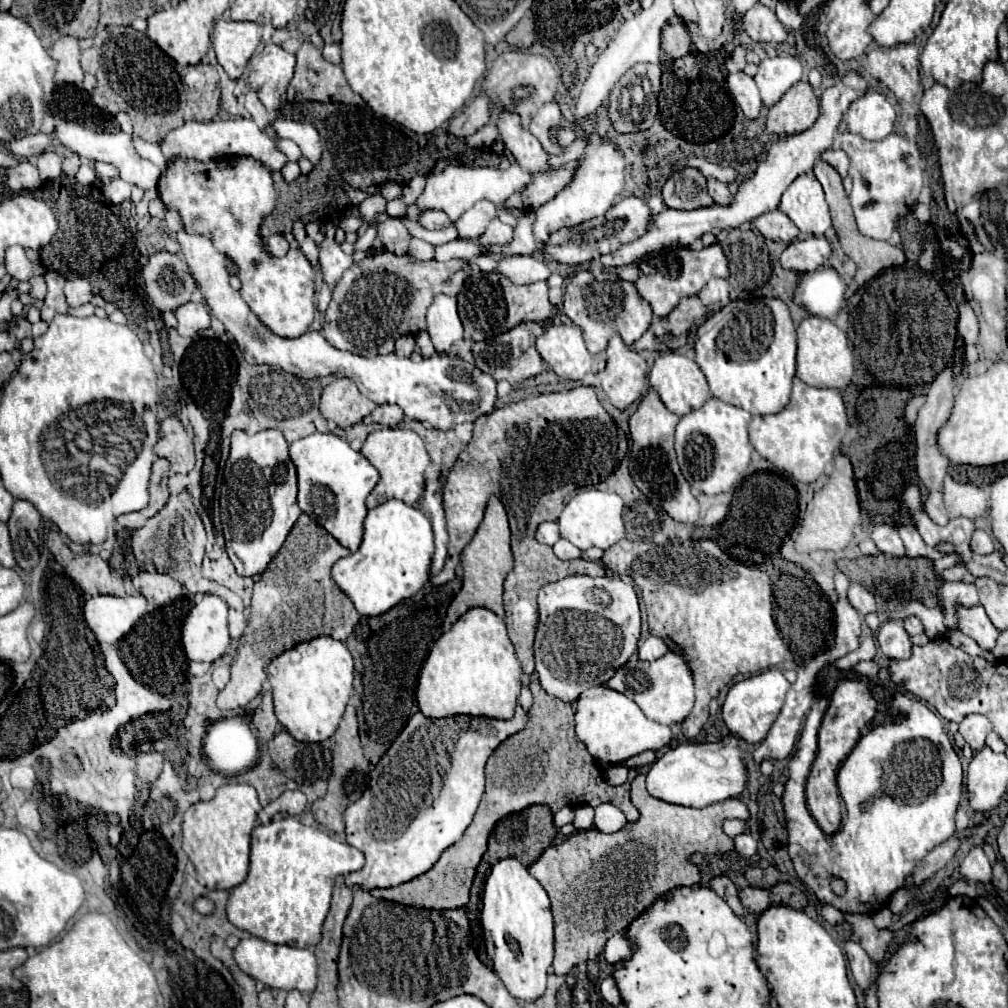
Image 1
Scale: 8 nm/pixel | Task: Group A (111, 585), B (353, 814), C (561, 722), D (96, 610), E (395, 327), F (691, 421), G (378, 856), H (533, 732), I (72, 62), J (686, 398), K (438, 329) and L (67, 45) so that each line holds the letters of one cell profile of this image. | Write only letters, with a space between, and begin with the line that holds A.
A
B G
C H
D
E
F
I L
J
K

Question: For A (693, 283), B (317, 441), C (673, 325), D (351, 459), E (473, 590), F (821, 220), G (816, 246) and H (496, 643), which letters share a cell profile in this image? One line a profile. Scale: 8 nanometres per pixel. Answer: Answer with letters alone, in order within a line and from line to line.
A
B D
C
E
F
G
H

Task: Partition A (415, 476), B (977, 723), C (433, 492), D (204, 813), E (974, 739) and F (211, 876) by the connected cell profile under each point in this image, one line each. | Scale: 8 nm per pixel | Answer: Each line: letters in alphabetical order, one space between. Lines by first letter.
A
B E
C
D F

